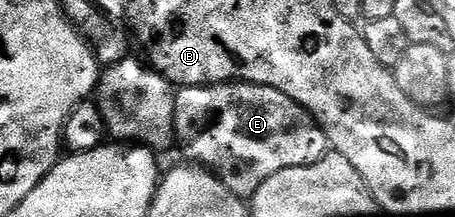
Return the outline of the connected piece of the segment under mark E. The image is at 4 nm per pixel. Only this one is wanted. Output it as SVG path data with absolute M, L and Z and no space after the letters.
M215 82L207 86L183 86L176 91L177 100L175 106L175 124L177 128L177 142L179 146L185 149L185 154L190 163L204 166L213 171L217 177L223 179L231 188L231 192L235 192L238 198L242 200L252 199L255 192L259 192L259 188L263 188L263 184L267 184L267 180L271 180L271 176L275 176L275 172L283 172L291 168L299 168L307 164L315 164L324 154L330 153L331 147L327 136L323 132L323 128L315 121L309 112L301 107L298 102L291 100L291 96L287 96L283 92L279 92L270 86L263 84L255 84L254 82Z

